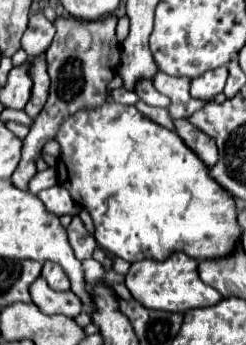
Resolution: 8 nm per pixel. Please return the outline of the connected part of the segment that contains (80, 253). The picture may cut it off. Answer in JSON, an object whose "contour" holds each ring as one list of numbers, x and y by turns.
{"contour":[[73,218,73,222,67,228,67,234,69,234,69,244,75,250,75,256,79,260,91,258,93,250,97,248,97,242,95,242,93,234,87,232,87,228,85,228,85,224,83,224,81,218]]}

